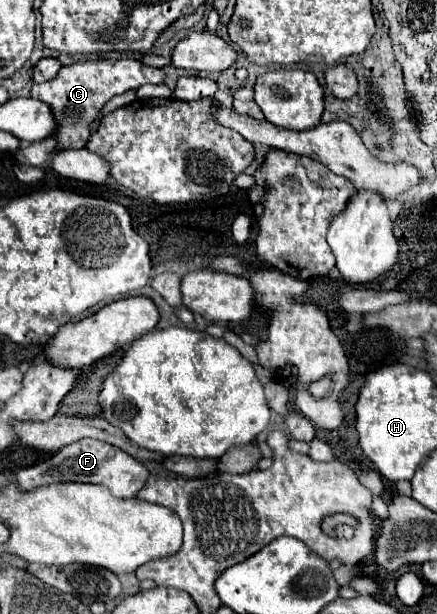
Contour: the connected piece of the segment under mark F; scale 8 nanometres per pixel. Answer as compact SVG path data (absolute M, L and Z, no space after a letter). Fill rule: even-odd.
M82 439L82 441L76 441L76 443L70 443L68 447L58 451L48 461L42 461L42 463L32 465L32 467L24 467L16 473L16 481L22 489L34 489L38 485L60 483L60 481L102 483L118 499L134 497L142 489L146 479L148 479L148 469L140 461L136 461L134 457L130 457L128 453L124 453L118 447L114 447L110 443L104 443L104 441L96 441L96 439Z

